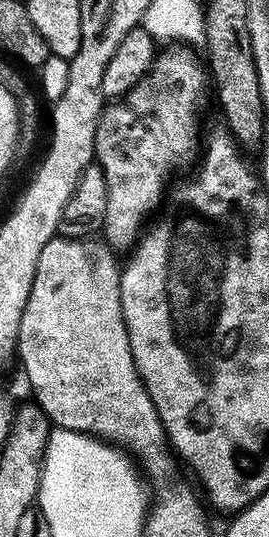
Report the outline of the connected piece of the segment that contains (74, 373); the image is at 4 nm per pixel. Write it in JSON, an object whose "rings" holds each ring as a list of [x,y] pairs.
{"rings":[[[57,237],[42,249],[34,289],[22,313],[18,363],[24,366],[24,375],[36,394],[35,406],[44,410],[44,418],[53,428],[76,431],[109,445],[119,445],[144,462],[154,482],[164,483],[172,475],[173,456],[158,409],[138,373],[130,349],[130,333],[126,329],[120,292],[122,267],[116,264],[115,258],[117,256],[100,241],[83,243],[80,239]]]}

